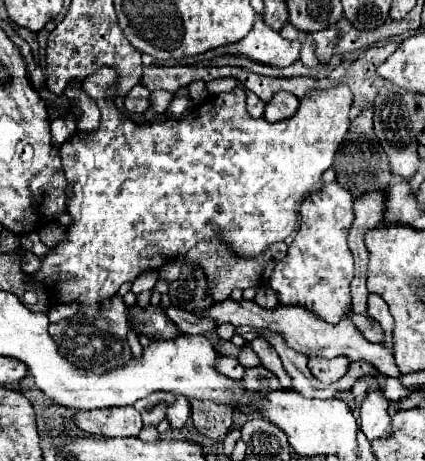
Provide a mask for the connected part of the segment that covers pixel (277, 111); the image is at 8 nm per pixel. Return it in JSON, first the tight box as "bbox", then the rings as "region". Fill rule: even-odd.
{"bbox":[265,92,299,122],"region":[[[277,92],[271,102],[265,106],[265,120],[275,122],[275,120],[287,120],[295,116],[299,108],[299,98],[289,94],[289,92]]]}

